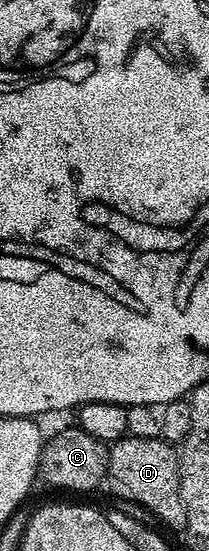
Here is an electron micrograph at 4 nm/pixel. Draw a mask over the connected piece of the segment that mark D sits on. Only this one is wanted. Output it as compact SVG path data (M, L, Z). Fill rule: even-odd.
M122 436L121 439L110 445L108 454L108 472L110 483L115 483L115 488L123 496L128 496L132 505L138 505L144 513L152 512L163 524L171 528L186 529L187 515L181 498L181 482L179 481L179 457L174 443L168 443L163 438L137 438L136 436Z

